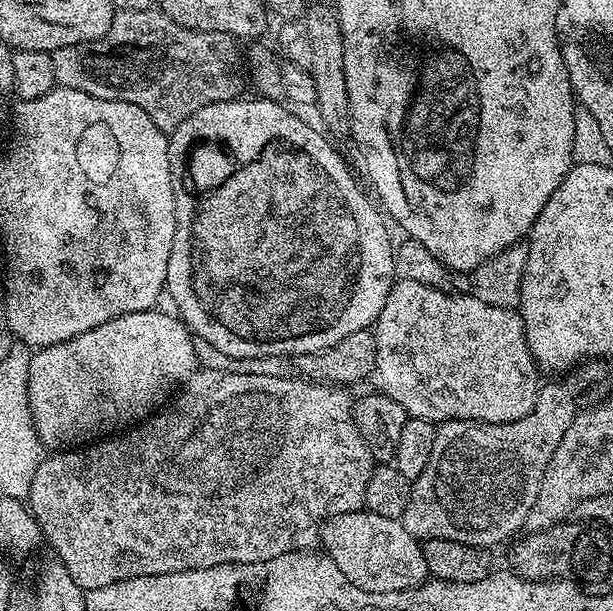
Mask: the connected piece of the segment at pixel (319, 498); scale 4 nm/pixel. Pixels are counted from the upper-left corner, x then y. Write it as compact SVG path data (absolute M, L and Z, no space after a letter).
M203 368L188 377L178 393L163 408L139 423L137 434L124 432L79 448L49 453L38 464L26 499L28 510L40 526L45 543L52 545L55 557L64 565L85 592L104 590L128 578L145 578L170 572L214 568L222 564L254 564L295 550L311 551L320 540L320 524L339 514L365 509L367 481L374 469L374 459L352 421L354 398L343 386L309 382L299 376L237 376L234 372L214 372Z

